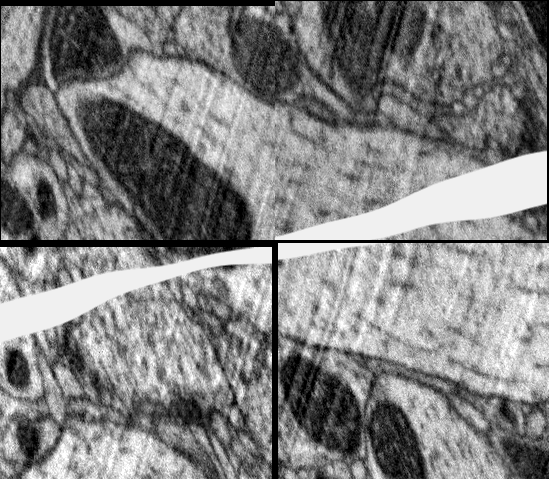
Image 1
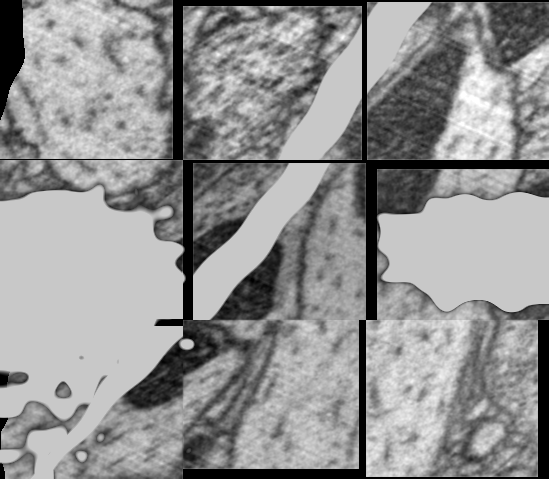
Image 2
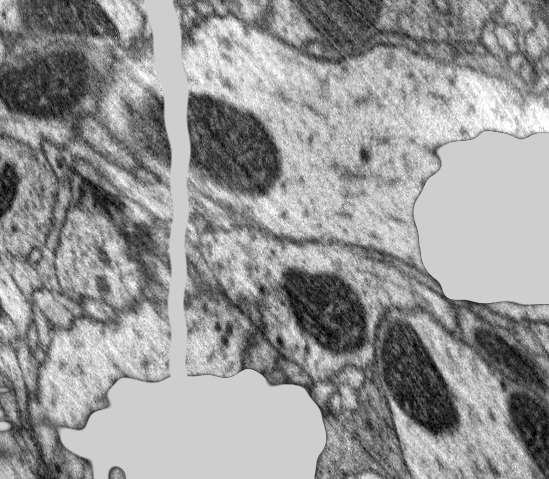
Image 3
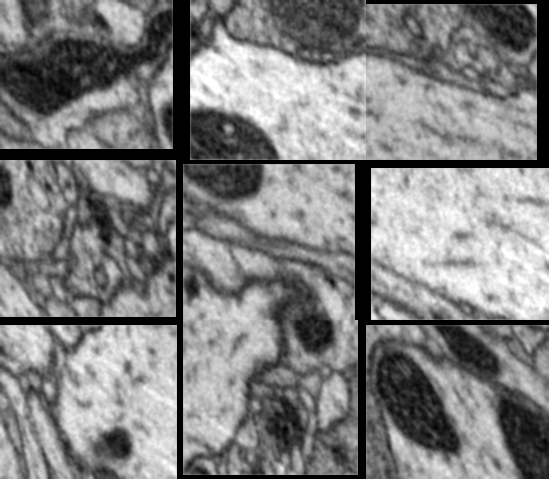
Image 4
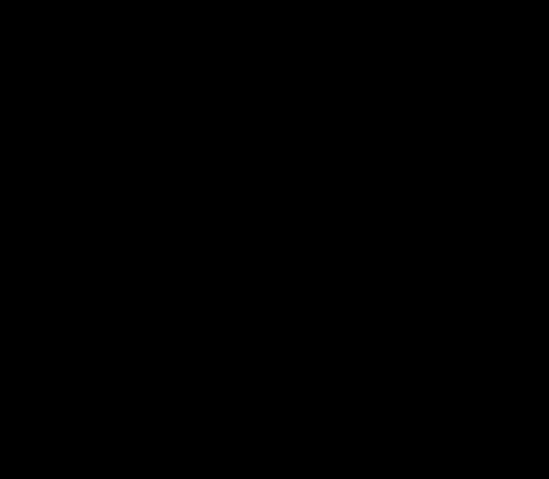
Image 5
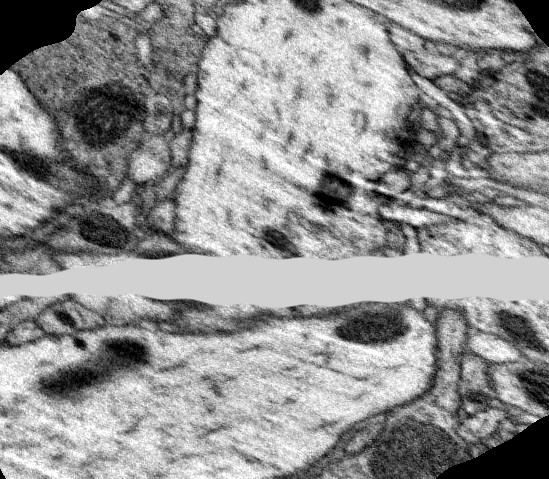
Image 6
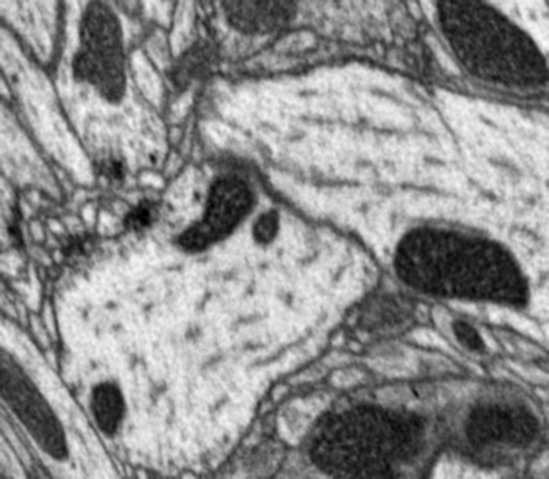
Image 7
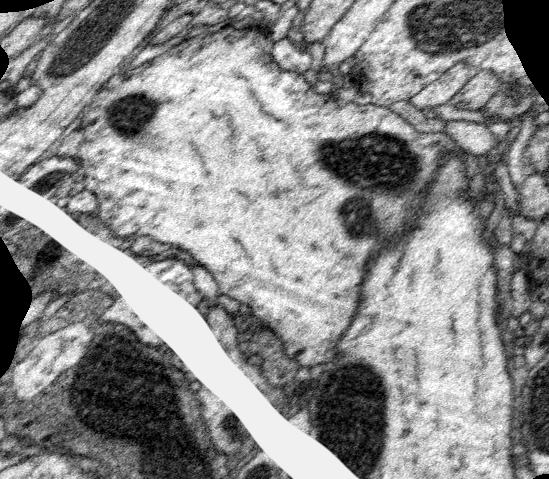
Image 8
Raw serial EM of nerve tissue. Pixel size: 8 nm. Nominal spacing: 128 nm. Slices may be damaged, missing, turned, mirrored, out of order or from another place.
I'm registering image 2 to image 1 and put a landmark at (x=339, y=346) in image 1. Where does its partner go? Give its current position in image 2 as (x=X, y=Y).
(x=293, y=305)

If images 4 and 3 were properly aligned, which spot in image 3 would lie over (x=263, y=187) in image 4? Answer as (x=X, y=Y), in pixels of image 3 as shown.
(x=281, y=171)

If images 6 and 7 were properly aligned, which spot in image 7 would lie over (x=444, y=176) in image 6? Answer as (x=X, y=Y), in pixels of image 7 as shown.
(x=83, y=206)

